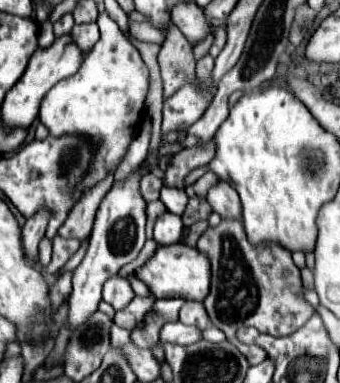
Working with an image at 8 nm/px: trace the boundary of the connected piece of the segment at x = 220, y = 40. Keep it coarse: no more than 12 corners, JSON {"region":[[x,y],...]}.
{"region":[[214,29],[210,55],[216,59],[226,45],[226,29]]}

